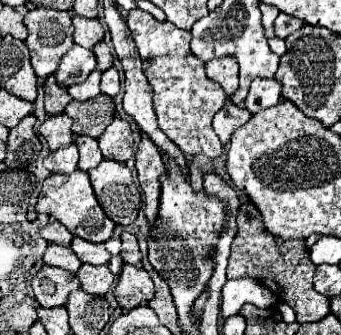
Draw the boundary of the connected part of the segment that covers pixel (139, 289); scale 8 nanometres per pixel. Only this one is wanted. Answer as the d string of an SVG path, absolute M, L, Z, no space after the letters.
M124 265L114 287L114 297L122 309L130 311L148 303L154 297L154 283L142 267Z

